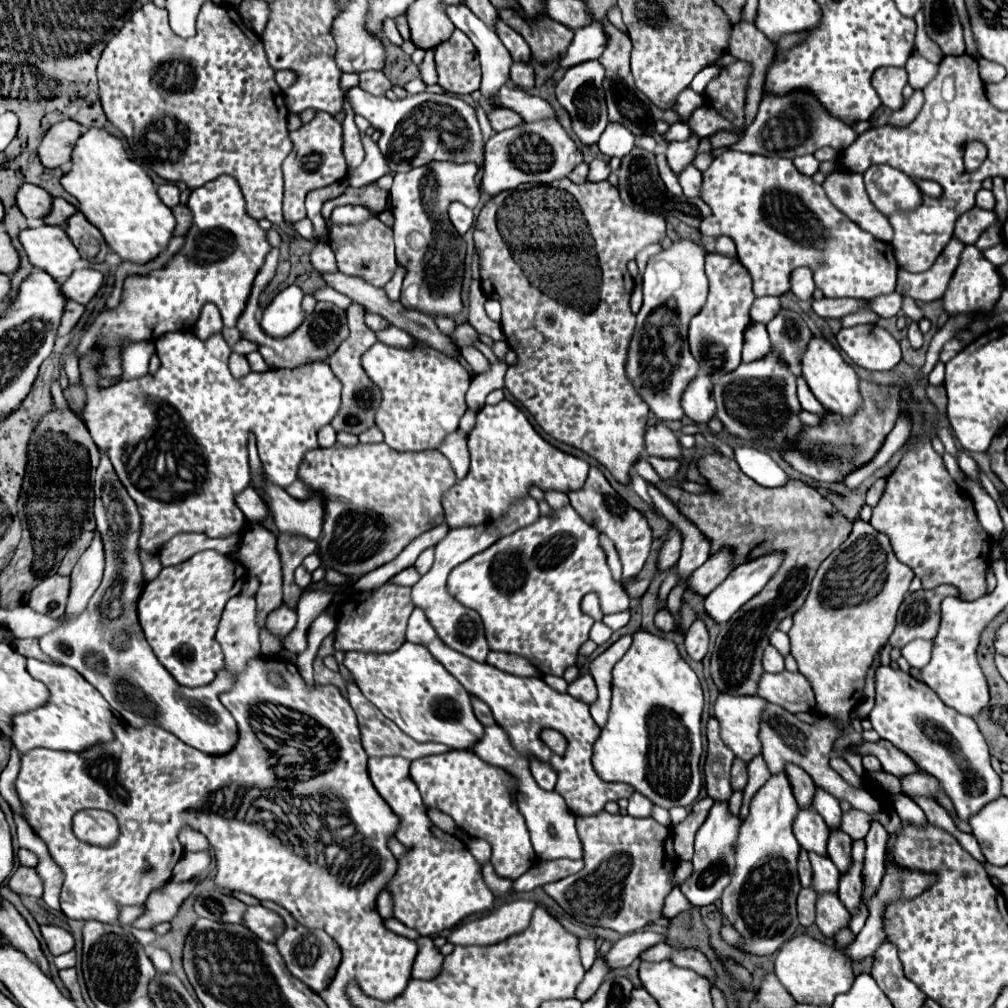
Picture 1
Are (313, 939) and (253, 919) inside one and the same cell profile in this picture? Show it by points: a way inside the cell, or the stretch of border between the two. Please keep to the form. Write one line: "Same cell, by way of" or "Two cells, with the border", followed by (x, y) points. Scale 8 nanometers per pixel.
Two cells, with the border (261, 905), (264, 908), (268, 908), (268, 910), (276, 912), (283, 919), (284, 931), (280, 933), (279, 937), (276, 937), (275, 943)

